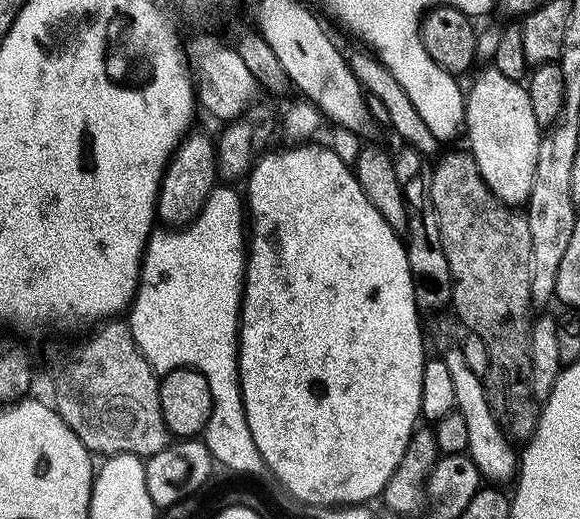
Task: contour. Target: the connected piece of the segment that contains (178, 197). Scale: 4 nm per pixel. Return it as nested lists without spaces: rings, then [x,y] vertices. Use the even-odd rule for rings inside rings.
[[[189,131],[180,141],[164,167],[160,189],[156,194],[156,210],[161,217],[173,220],[173,225],[183,226],[199,212],[218,180],[216,171],[216,146],[213,137],[204,132]]]

